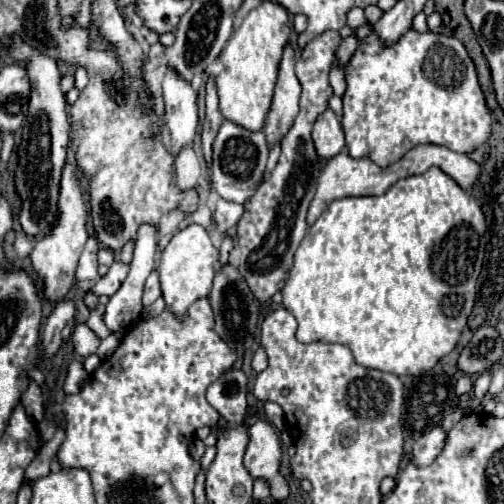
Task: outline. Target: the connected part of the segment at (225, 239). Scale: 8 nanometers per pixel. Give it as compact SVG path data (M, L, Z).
M222 234L222 244L220 244L220 264L228 264L230 252L234 248L234 240L228 234Z

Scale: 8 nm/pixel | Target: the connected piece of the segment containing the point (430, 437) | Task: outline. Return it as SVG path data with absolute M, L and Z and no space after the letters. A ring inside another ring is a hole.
M434 426L430 432L422 434L416 440L416 444L414 444L412 462L416 466L428 466L428 464L432 464L440 456L442 448L446 446L446 436L448 436L448 432L442 426Z

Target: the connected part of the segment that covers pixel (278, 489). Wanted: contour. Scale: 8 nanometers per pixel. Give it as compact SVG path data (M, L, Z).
M256 420L248 424L248 436L250 444L244 454L244 466L254 478L266 478L270 482L272 496L276 500L288 498L288 482L278 470L282 458L278 434L268 422Z

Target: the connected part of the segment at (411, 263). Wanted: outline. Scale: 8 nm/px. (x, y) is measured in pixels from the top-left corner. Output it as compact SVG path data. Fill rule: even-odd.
M432 166L424 174L398 180L382 196L362 196L362 198L334 200L322 212L322 216L308 228L306 238L302 240L302 244L298 246L298 250L294 254L294 264L290 268L286 286L282 288L282 294L284 294L282 304L298 320L296 338L304 344L318 342L318 340L320 342L344 344L352 350L352 354L354 354L354 358L360 366L390 372L390 374L396 374L396 376L408 376L408 374L416 376L420 372L430 370L432 366L436 366L436 362L440 358L444 358L446 354L450 354L454 350L454 346L456 346L456 342L458 342L458 338L460 338L460 334L466 326L466 320L472 312L474 298L476 298L476 282L478 282L482 262L484 262L484 252L482 252L484 232L486 232L486 222L484 222L484 214L482 214L480 206L476 204L476 200L472 196L468 196L468 192L464 192L448 174L444 174L436 166Z

